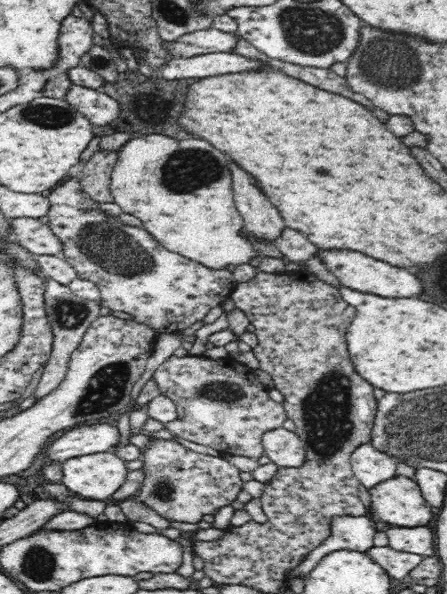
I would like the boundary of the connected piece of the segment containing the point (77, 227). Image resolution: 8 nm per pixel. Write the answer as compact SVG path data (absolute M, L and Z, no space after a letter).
M74 179L64 180L60 186L50 192L50 196L47 197L47 200L50 202L50 212L48 212L48 218L50 219L49 227L60 240L62 246L64 246L62 256L70 263L74 271L76 271L78 279L89 280L96 284L100 291L101 306L107 306L112 309L113 312L120 311L130 314L130 316L134 317L134 321L146 324L158 333L177 334L185 328L188 328L188 326L192 326L195 322L202 321L212 308L230 298L231 292L235 289L237 282L234 280L233 273L230 272L230 270L212 270L194 260L188 259L188 257L165 250L150 233L144 231L142 227L126 225L124 222L121 222L118 217L110 216L102 212L99 208L99 204L95 203L95 200L92 200L86 192L83 192L79 188L78 182Z

